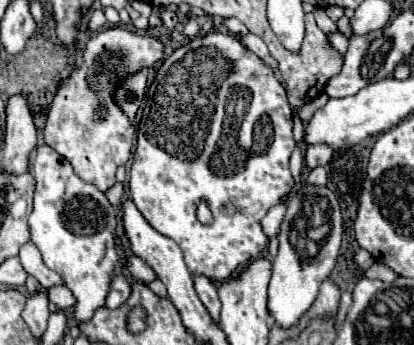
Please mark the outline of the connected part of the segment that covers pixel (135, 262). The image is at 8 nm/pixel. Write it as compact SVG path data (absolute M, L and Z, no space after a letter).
M135 255L129 257L129 261L127 261L127 269L129 269L129 273L131 273L137 281L151 283L151 281L157 279L155 271L153 271L153 269L143 261L143 259L139 259L139 257L135 257Z

